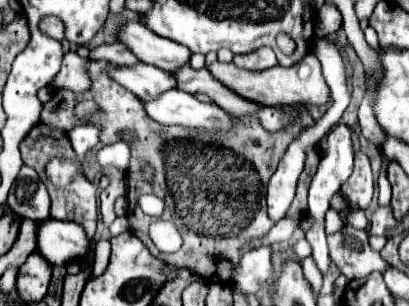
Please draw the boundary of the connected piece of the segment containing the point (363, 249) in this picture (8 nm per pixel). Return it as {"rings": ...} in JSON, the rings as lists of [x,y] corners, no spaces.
{"rings":[[[345,223],[339,233],[327,235],[331,261],[347,279],[361,279],[373,271],[385,271],[387,261],[369,245],[369,235]]]}

